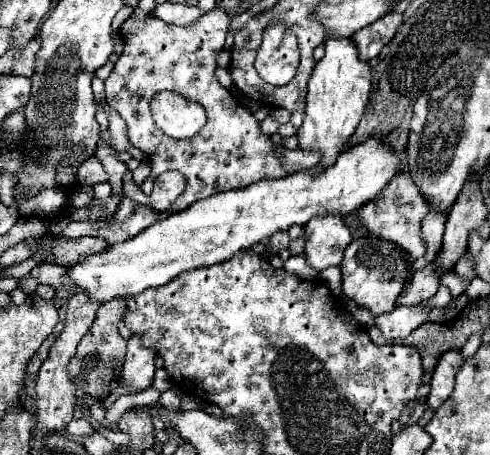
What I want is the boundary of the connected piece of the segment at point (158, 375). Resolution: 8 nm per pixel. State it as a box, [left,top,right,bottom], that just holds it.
[152,369,173,393]

